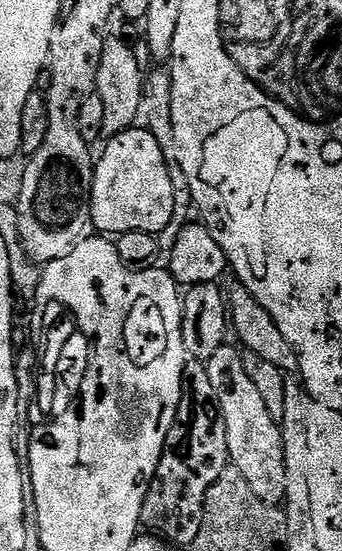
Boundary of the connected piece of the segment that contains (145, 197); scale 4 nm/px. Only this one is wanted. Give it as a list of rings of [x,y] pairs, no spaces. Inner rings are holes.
[[[135,126],[109,137],[105,144],[106,149],[102,156],[100,152],[94,165],[90,195],[91,225],[102,234],[165,233],[174,213],[174,191],[160,142],[156,142],[145,127]]]

